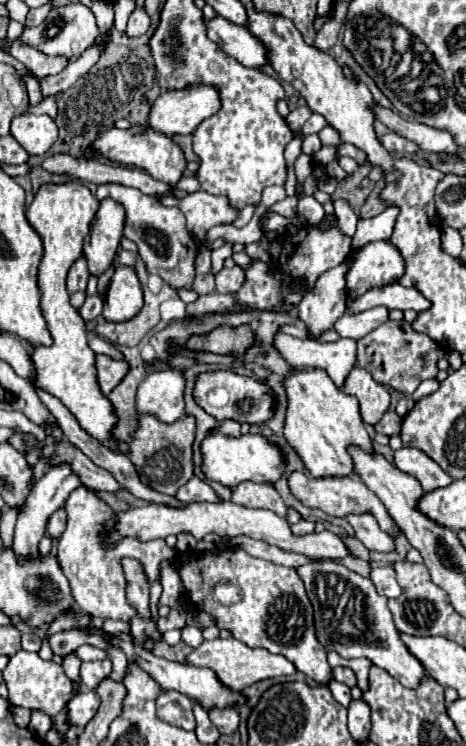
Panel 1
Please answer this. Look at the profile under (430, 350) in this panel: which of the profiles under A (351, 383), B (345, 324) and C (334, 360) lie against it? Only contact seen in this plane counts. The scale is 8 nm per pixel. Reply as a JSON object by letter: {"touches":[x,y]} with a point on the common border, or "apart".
{"A":{"touches":[371,376]},"B":{"touches":[373,330]},"C":{"touches":[356,352]}}

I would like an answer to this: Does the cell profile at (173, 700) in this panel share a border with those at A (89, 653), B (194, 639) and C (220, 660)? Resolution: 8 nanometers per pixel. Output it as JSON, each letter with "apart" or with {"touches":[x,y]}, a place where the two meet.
{"A":"apart","B":"apart","C":"apart"}

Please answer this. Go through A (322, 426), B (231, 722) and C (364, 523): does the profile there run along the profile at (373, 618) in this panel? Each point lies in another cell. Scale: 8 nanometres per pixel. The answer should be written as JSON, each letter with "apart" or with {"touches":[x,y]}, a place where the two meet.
{"A":"apart","B":"apart","C":"apart"}

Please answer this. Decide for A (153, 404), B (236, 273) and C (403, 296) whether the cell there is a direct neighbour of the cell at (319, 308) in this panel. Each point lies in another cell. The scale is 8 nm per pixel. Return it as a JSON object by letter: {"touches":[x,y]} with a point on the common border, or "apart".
{"A":"apart","B":"apart","C":{"touches":[344,299]}}

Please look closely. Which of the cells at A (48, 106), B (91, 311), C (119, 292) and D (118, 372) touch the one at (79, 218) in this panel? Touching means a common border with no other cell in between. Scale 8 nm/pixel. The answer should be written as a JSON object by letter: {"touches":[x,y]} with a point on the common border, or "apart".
{"A":"apart","B":{"touches":[80,315]},"C":"apart","D":{"touches":[96,377]}}

